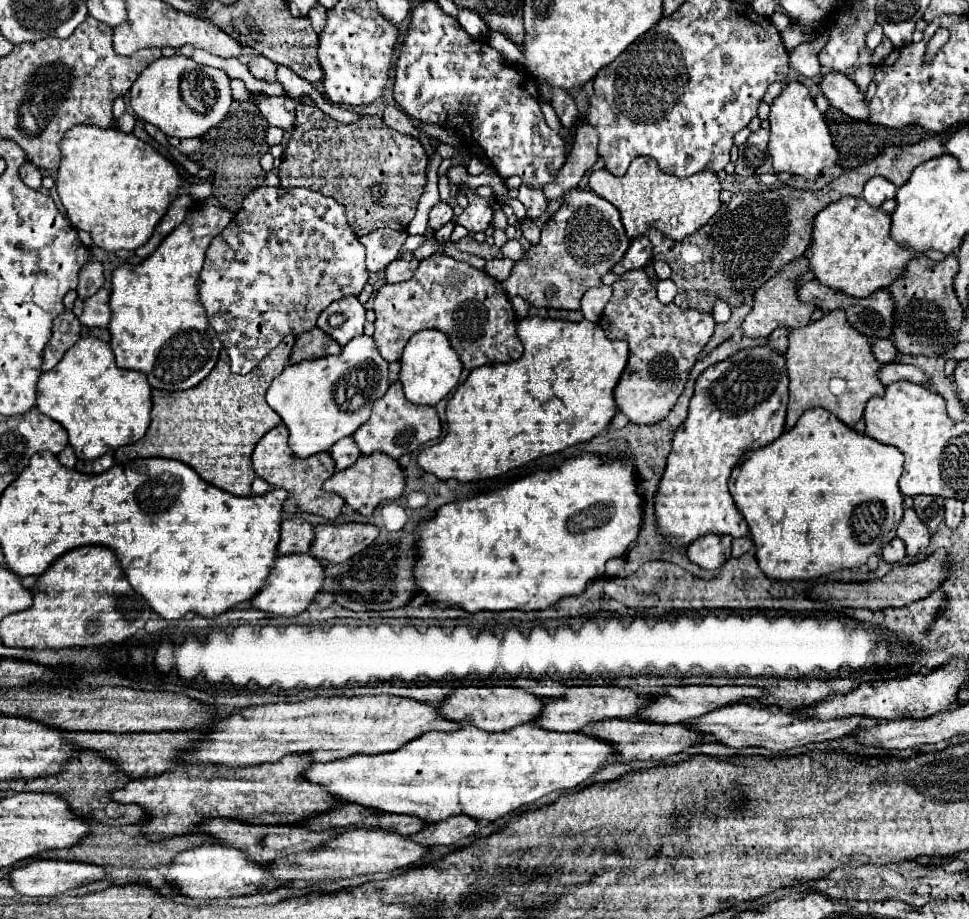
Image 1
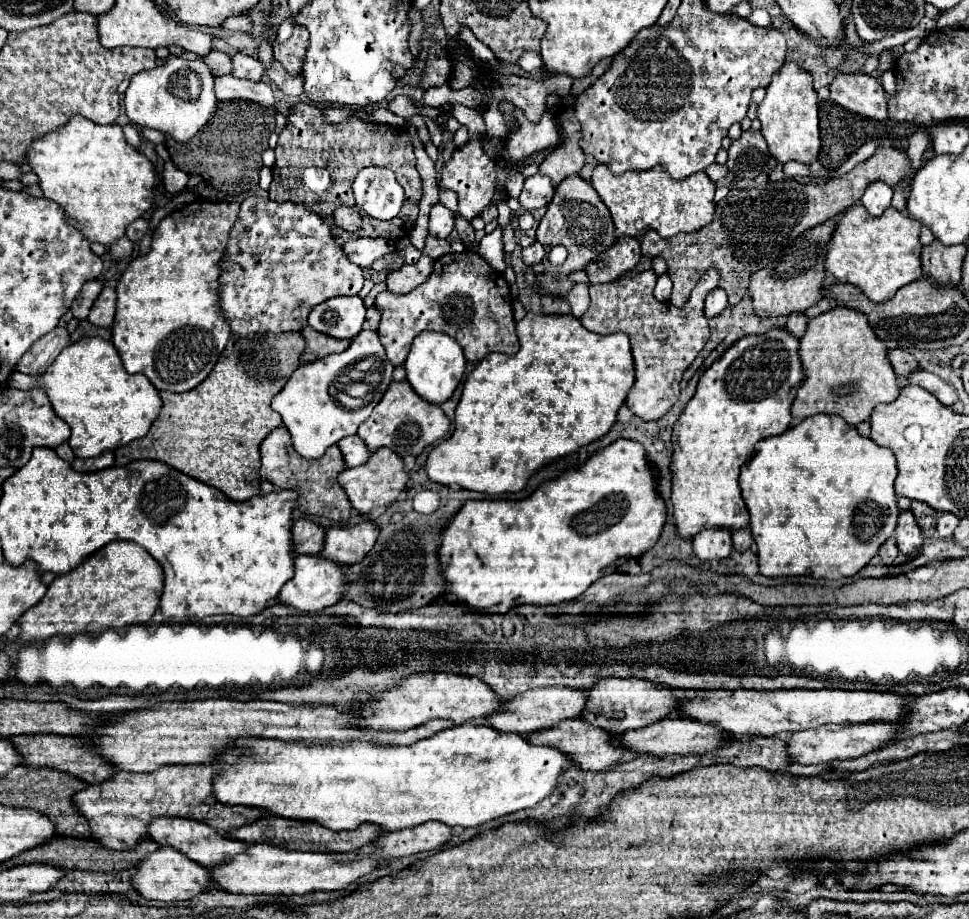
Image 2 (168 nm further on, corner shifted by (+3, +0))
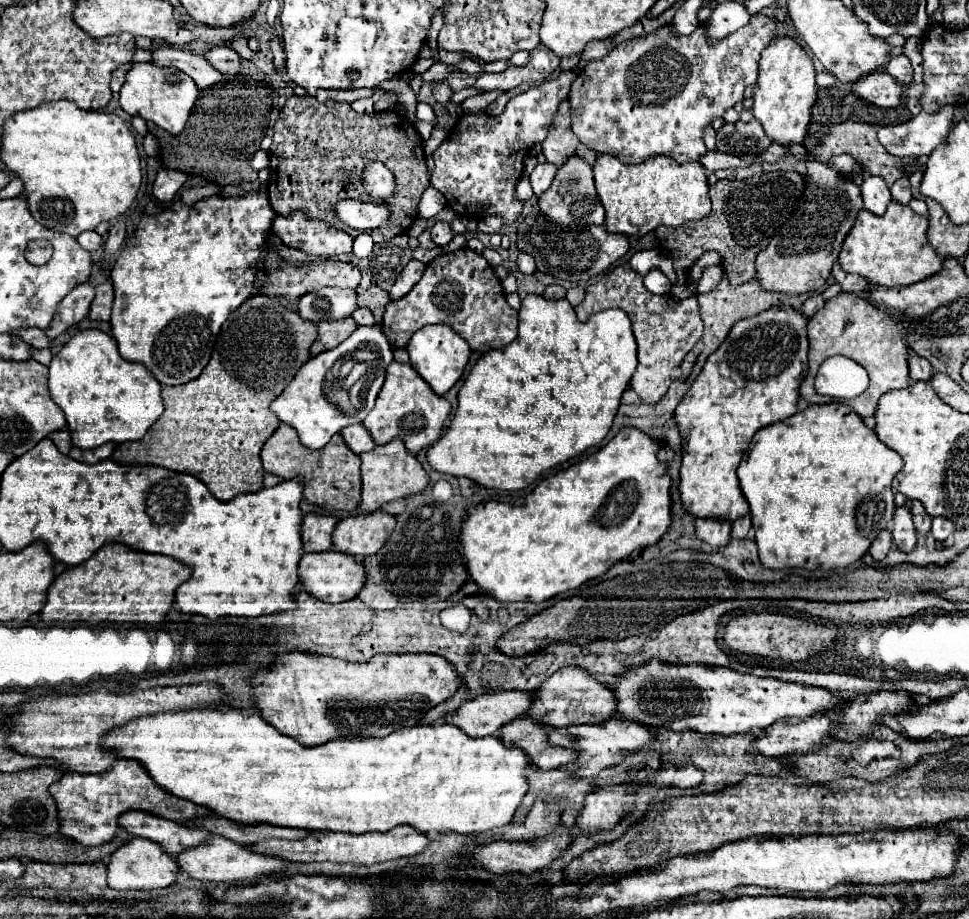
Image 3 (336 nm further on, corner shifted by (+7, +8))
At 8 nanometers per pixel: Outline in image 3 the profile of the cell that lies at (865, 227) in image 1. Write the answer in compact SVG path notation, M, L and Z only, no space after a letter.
M890 201L886 213L882 217L862 209L850 233L842 243L842 251L838 257L840 267L846 273L856 273L870 283L882 287L898 287L918 283L942 267L942 257L934 253L934 249L926 241L928 217L914 213L908 205L898 201Z

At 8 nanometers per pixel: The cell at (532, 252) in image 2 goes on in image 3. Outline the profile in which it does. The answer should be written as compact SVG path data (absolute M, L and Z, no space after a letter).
M520 251L516 263L518 263L518 269L520 269L522 273L534 273L534 271L536 271L536 263L534 263L534 257L532 257L530 253L522 253L522 251Z

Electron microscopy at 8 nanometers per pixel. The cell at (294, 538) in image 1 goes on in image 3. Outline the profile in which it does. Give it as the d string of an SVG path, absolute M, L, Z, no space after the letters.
M308 513L302 521L302 543L306 553L320 553L332 547L332 531L334 531L332 515L316 515Z

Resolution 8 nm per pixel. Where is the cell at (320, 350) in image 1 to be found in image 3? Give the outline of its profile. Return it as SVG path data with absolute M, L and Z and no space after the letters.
M348 317L342 321L320 321L316 327L318 327L318 337L310 349L310 355L318 355L322 351L338 347L356 331L358 325L352 317Z

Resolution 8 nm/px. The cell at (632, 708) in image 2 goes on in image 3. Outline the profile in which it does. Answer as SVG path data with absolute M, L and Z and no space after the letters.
M566 667L546 679L540 689L534 693L534 705L528 715L544 725L552 727L570 727L570 725L594 725L606 719L616 717L616 695L606 685L590 675L590 671L582 671L582 667Z

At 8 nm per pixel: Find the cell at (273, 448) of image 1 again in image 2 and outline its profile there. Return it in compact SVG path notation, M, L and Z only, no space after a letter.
M278 427L274 429L262 443L260 447L260 475L264 479L268 479L270 483L274 483L276 487L282 489L294 489L300 493L300 511L306 515L318 515L318 517L326 517L332 521L348 521L350 517L350 501L346 491L338 485L338 475L346 469L342 451L338 449L338 445L330 447L330 451L326 451L326 455L322 459L314 459L308 461L304 457L300 457L292 443L290 443L290 433L286 431L286 427Z

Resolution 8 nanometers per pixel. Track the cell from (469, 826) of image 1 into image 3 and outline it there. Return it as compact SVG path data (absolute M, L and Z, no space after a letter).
M398 825L386 833L362 833L362 835L350 835L350 833L330 833L330 831L318 831L308 835L300 841L284 841L284 839L266 839L260 843L250 845L250 849L266 855L278 855L288 861L332 861L332 863L352 863L352 865L374 865L388 859L408 857L424 851L430 845L432 837L426 833L420 833L418 829L410 825Z

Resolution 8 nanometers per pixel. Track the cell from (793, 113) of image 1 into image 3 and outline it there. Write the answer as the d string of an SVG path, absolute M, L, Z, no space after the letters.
M780 37L774 39L764 51L758 63L758 81L754 85L754 117L762 123L766 135L778 145L802 143L808 135L810 109L816 101L816 83L814 83L814 63L808 53L792 39Z

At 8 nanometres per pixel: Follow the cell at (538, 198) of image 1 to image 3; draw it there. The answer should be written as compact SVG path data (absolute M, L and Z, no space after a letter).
M540 163L540 165L534 167L534 171L530 175L530 183L532 183L536 197L540 197L552 185L556 171L558 171L558 167L554 167L552 163Z

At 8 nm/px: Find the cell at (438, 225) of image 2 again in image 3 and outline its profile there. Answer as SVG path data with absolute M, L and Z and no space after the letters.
M436 221L436 223L430 227L430 235L432 235L432 241L434 241L438 247L450 243L450 239L454 237L454 235L452 235L452 229L450 229L450 225L448 225L446 221Z

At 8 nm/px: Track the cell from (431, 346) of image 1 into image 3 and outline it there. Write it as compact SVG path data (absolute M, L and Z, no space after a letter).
M426 325L420 331L416 331L408 343L408 355L410 365L414 371L430 385L430 389L438 395L444 395L454 383L462 377L462 371L470 359L470 347L466 341L460 339L456 331L452 331L448 325Z

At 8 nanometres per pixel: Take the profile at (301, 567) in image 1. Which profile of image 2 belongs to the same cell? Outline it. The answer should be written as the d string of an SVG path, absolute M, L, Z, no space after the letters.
M296 555L294 579L290 579L282 587L278 601L284 605L290 605L290 607L296 607L300 611L306 611L306 613L316 613L316 611L322 611L324 607L330 607L330 605L336 605L338 601L342 601L346 595L346 585L348 583L346 583L344 569L338 563L324 559L320 555Z

